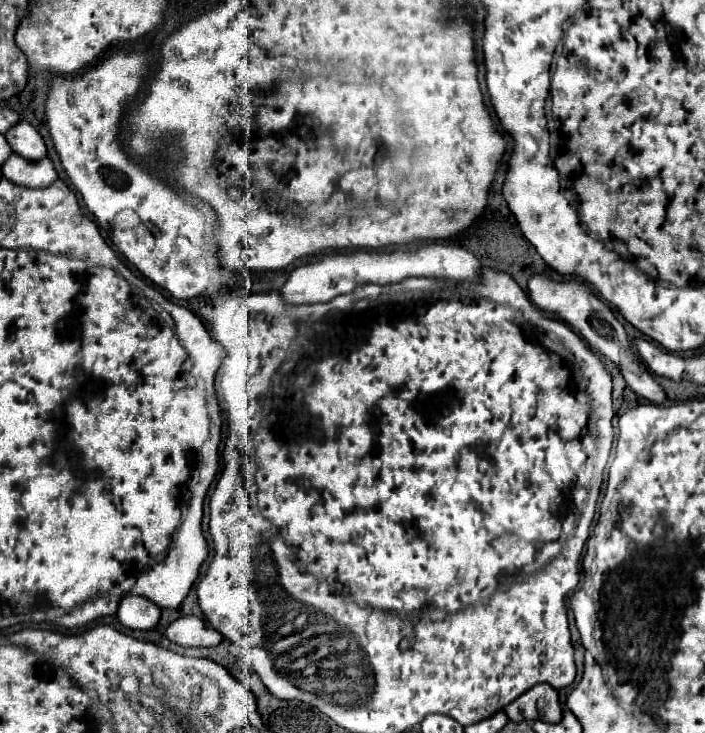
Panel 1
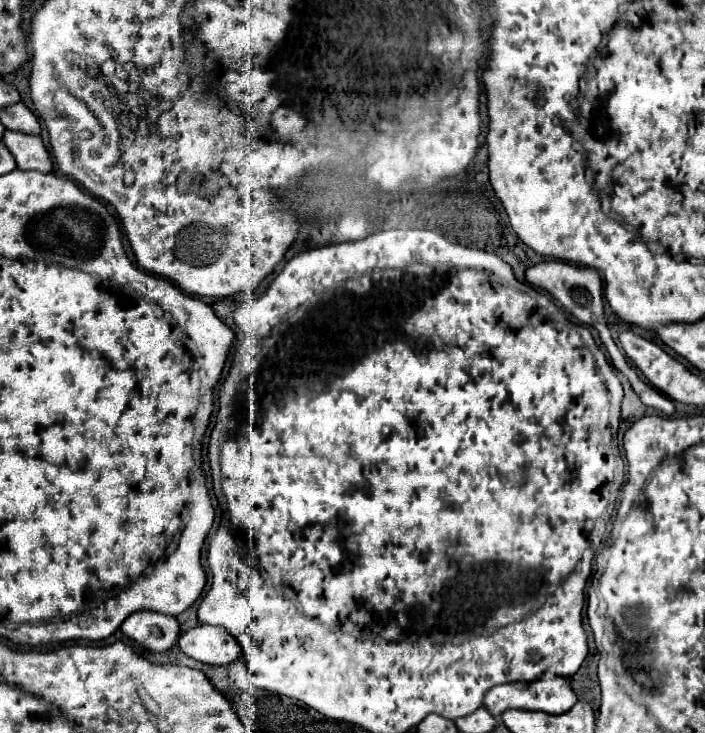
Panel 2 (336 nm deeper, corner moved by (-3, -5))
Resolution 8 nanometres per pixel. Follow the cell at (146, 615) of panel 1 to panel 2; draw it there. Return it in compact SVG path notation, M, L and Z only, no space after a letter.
M154 611L132 613L120 627L120 631L134 639L140 647L152 653L162 653L174 645L180 635L176 617L166 617Z

